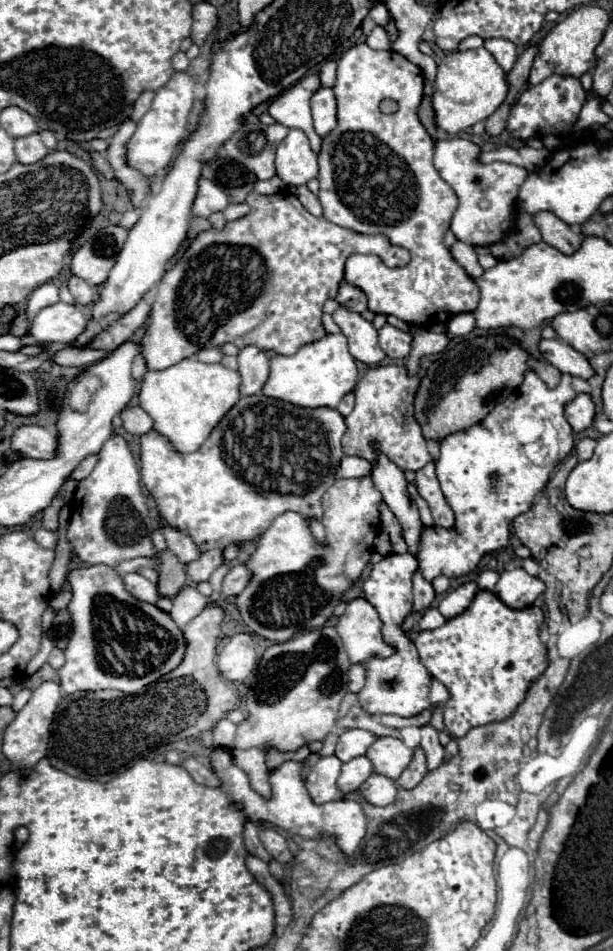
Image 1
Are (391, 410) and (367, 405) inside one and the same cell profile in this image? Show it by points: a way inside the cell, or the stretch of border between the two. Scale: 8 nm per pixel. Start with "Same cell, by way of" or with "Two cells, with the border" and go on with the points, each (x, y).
Same cell, by way of (379, 402)

